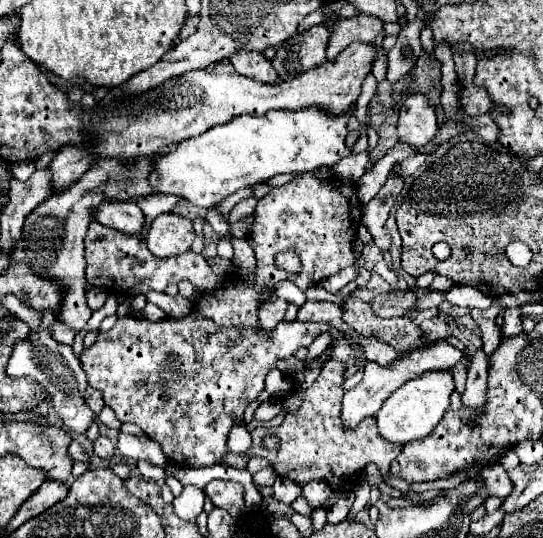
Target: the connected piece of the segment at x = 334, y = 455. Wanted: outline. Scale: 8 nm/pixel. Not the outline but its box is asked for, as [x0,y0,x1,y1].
[245,360,401,488]

